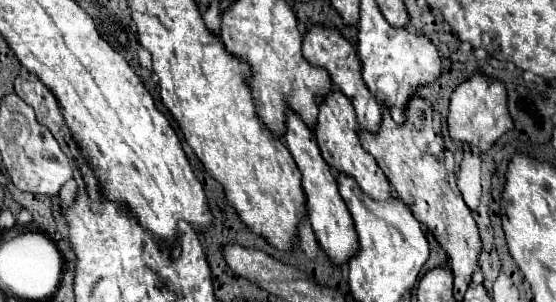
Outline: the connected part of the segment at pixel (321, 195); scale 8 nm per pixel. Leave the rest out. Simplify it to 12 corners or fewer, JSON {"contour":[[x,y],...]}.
{"contour":[[286,109],[284,143],[302,173],[318,243],[348,261],[358,237],[312,129]]}

